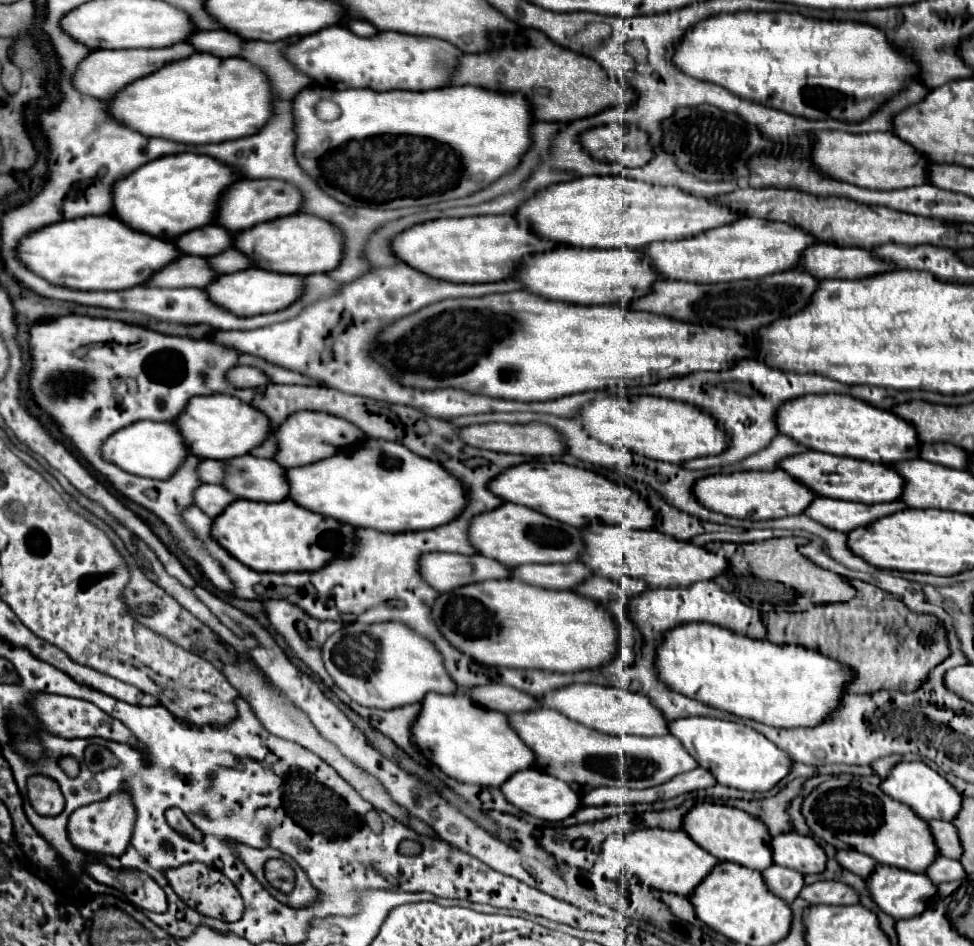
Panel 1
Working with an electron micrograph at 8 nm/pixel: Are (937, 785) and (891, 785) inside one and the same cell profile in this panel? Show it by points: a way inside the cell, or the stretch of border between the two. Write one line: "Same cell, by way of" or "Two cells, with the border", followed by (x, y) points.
Same cell, by way of (912, 792), (893, 788)

